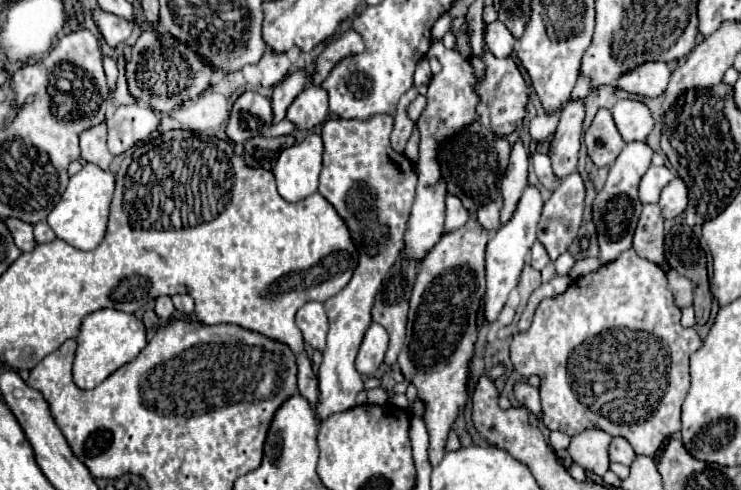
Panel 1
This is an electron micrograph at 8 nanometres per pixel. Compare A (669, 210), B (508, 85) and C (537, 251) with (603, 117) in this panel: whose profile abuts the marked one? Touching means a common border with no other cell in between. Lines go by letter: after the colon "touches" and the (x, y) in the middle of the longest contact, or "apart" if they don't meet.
A: apart
B: apart
C: apart

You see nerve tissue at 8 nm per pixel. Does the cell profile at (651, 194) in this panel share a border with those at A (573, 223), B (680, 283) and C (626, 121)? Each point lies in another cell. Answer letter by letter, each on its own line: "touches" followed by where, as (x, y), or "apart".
A: apart
B: apart
C: apart

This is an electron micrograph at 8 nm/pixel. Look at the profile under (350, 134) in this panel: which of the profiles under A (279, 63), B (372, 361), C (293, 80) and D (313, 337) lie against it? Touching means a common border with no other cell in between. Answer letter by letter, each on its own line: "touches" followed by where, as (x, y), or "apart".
A: apart
B: touches (358, 351)
C: apart
D: touches (328, 326)

